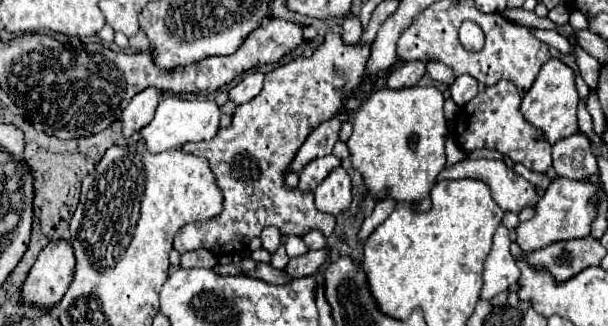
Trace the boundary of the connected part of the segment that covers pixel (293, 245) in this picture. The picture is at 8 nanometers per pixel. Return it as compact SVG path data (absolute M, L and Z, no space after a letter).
M288 235L286 237L285 246L288 256L291 256L291 254L302 255L302 253L306 253L306 251L308 251L306 243L304 243L304 241L302 241L302 237L298 237L298 235Z

